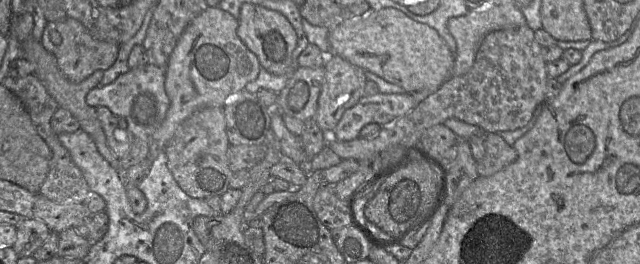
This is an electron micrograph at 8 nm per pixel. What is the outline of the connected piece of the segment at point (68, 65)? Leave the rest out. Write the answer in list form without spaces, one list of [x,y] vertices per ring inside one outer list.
[[[74,18],[48,22],[41,42],[45,49],[55,56],[64,76],[75,84],[86,80],[95,71],[105,71],[112,67],[118,58],[121,47],[118,43],[93,38],[88,29]]]

